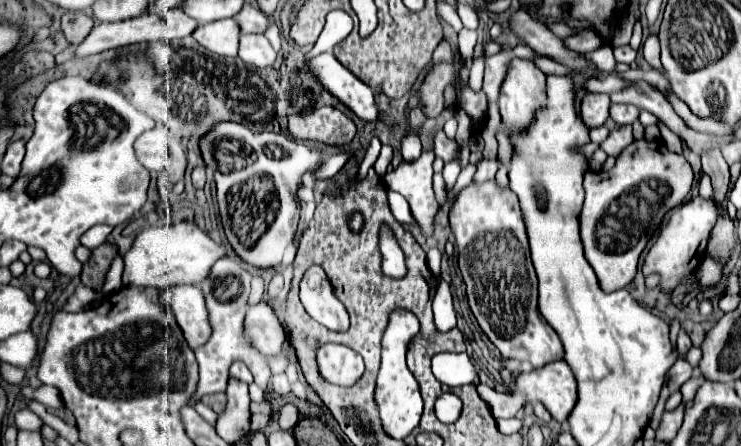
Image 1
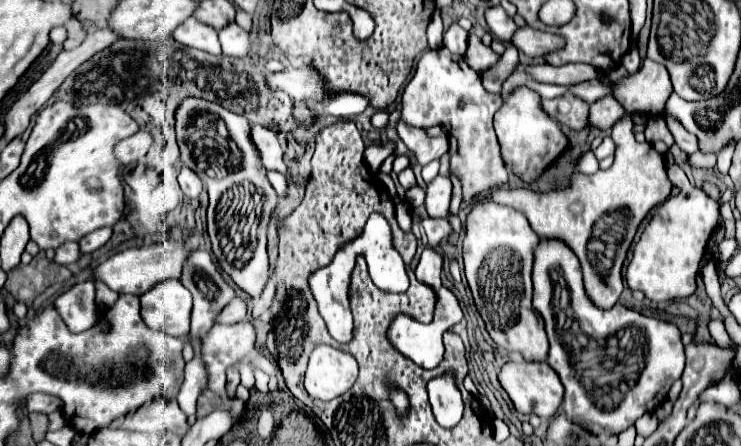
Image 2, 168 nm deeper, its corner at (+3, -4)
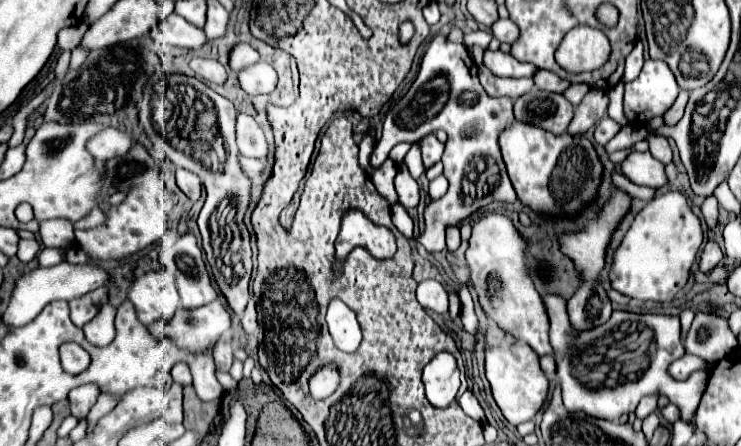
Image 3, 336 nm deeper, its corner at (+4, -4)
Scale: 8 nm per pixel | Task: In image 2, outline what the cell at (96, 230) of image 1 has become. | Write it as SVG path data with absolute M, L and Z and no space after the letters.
M110 226L98 228L98 230L94 230L94 232L86 234L84 238L80 238L80 240L78 240L80 252L82 252L82 254L90 254L90 252L98 250L100 246L104 246L110 238L112 238L112 228L110 228Z

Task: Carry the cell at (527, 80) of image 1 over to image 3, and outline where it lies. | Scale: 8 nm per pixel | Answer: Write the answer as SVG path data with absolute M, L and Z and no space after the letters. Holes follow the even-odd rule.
M515 120L499 134L499 148L517 192L517 198L541 214L575 216L577 210L595 198L601 180L601 162L593 150L593 144L571 134L553 134L527 122ZM573 144L573 154L571 154Z

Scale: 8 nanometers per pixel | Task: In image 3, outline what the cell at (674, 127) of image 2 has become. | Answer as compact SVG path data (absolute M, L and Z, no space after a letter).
M681 90L681 92L679 92L679 96L677 96L677 100L675 100L675 104L673 104L673 106L665 112L665 116L663 116L663 120L665 120L665 124L667 124L667 126L675 126L675 122L679 122L679 120L681 120L681 116L684 114L688 99L689 93L685 90Z

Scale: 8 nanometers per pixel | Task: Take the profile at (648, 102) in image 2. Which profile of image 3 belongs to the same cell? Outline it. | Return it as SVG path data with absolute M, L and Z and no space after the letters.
M647 60L639 78L625 84L623 108L631 124L643 126L647 118L663 116L679 94L673 72L661 60Z

